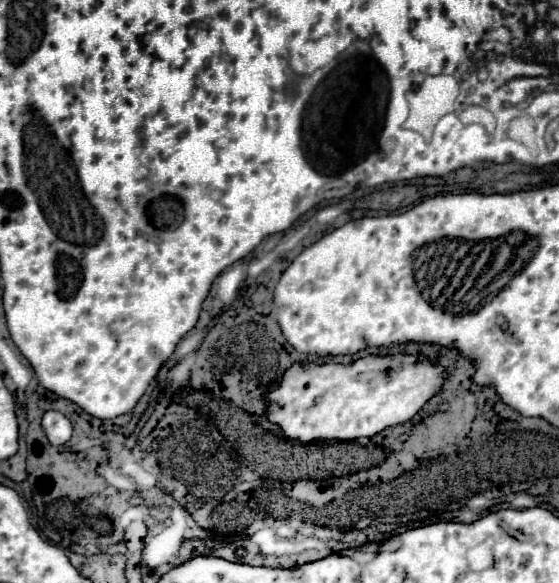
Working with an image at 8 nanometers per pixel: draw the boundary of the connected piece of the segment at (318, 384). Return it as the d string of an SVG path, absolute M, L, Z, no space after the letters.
M405 353L393 357L367 355L351 365L295 363L285 371L283 383L265 397L267 415L289 439L299 439L301 443L313 439L353 441L409 421L439 393L441 385L443 367Z

